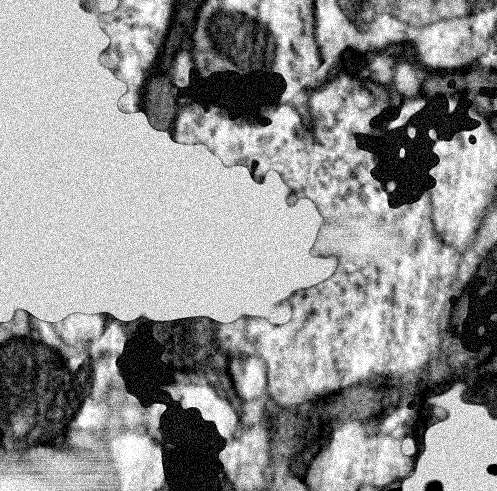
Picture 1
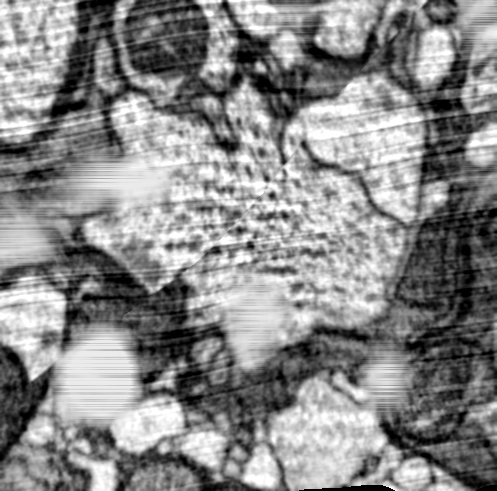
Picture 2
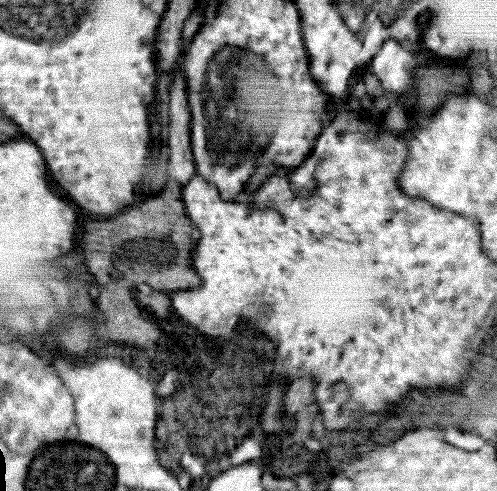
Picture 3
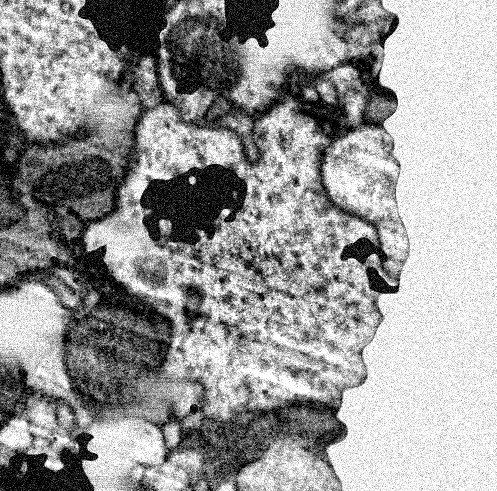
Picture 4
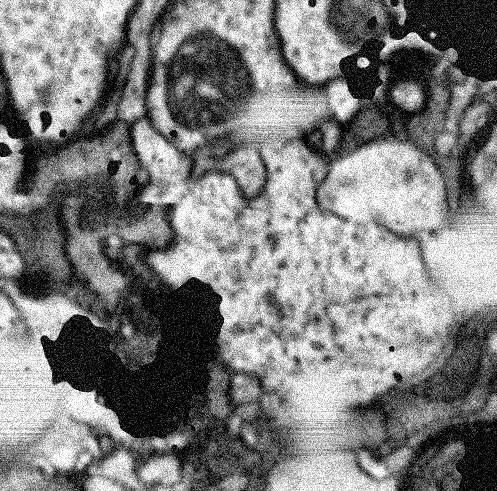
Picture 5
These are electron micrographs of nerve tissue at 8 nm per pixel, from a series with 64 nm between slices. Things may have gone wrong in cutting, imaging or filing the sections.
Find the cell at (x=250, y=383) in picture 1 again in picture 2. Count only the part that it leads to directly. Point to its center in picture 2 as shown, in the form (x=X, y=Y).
(x=201, y=352)

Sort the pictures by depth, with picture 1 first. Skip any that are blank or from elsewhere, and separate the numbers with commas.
1, 4, 2, 3, 5

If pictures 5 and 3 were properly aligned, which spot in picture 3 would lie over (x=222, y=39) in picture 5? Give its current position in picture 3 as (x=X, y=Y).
(x=253, y=55)

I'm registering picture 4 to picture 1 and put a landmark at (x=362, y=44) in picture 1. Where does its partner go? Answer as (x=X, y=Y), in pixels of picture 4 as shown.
(x=307, y=63)

